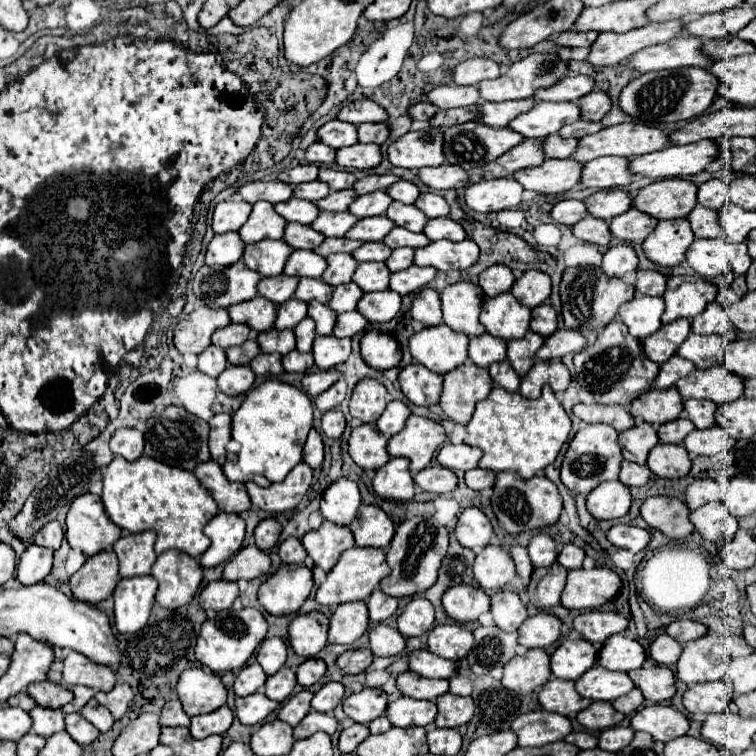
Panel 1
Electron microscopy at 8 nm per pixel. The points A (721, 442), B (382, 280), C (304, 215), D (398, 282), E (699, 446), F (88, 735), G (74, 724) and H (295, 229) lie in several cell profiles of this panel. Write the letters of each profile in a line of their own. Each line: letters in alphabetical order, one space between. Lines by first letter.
A E
B
C
D
F G
H

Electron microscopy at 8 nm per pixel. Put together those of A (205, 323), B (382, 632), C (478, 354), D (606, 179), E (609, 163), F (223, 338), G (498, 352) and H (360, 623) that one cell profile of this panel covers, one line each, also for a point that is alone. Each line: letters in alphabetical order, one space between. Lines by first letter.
A
B
C G
D E
F
H

